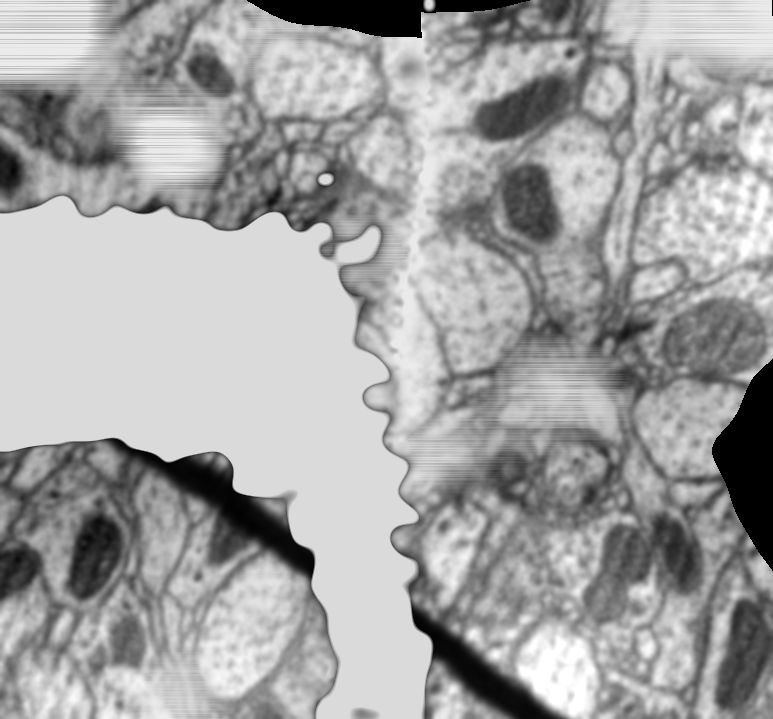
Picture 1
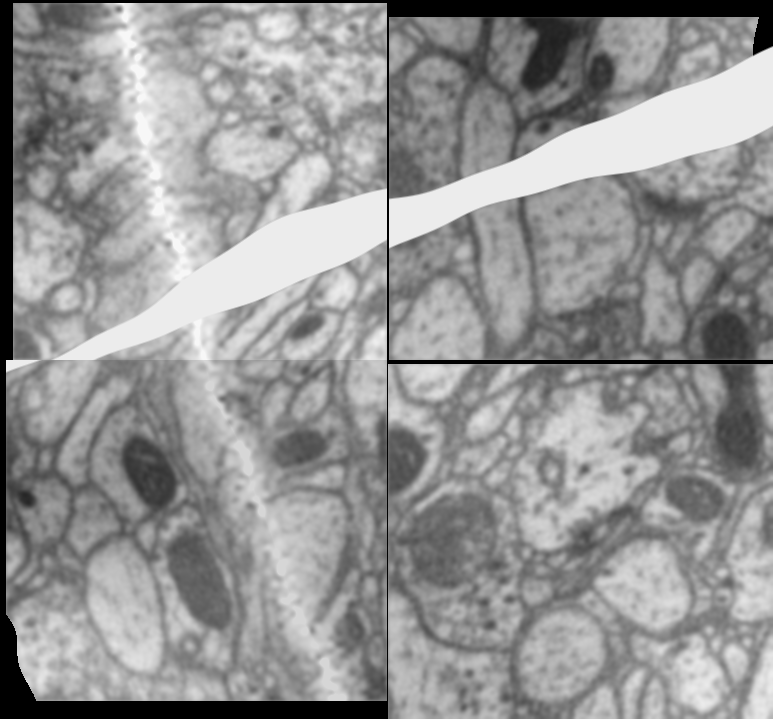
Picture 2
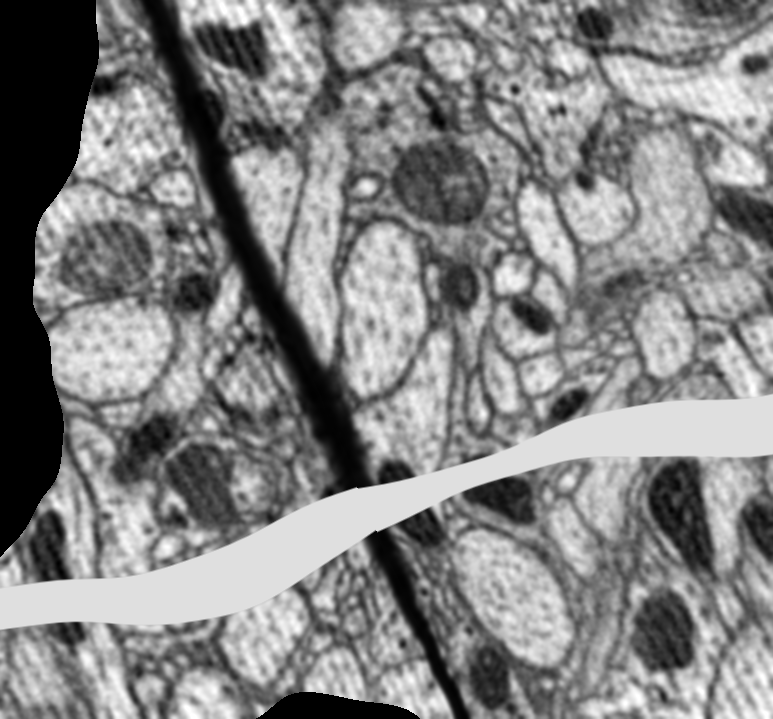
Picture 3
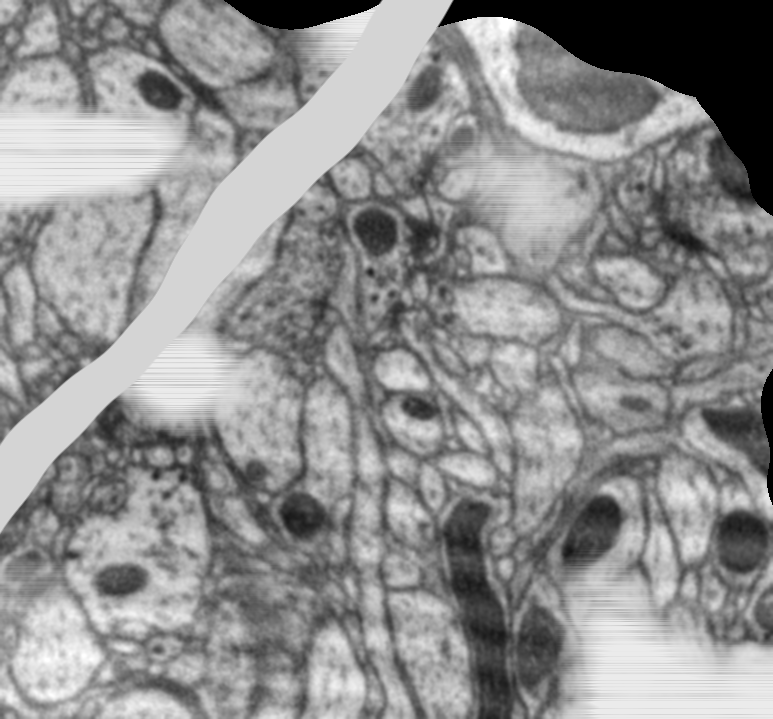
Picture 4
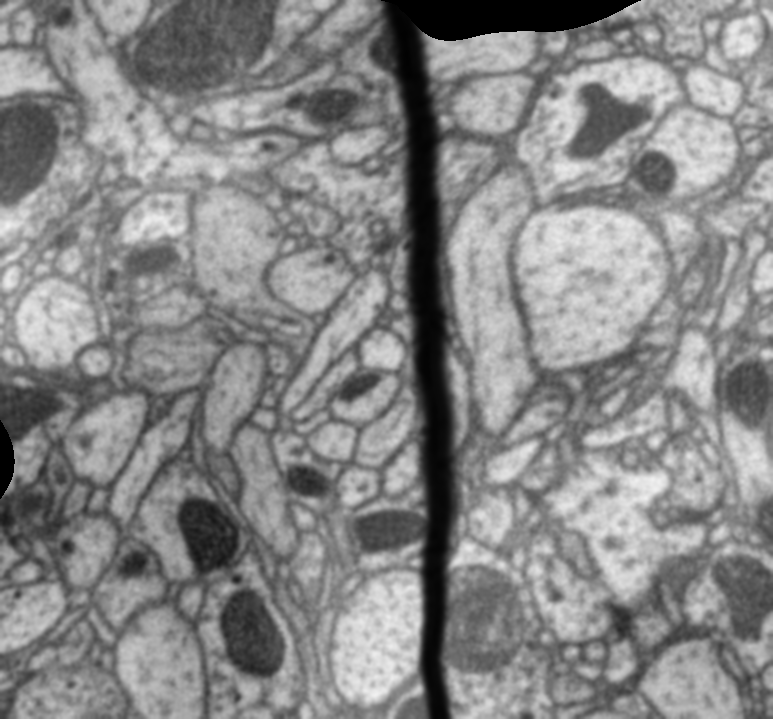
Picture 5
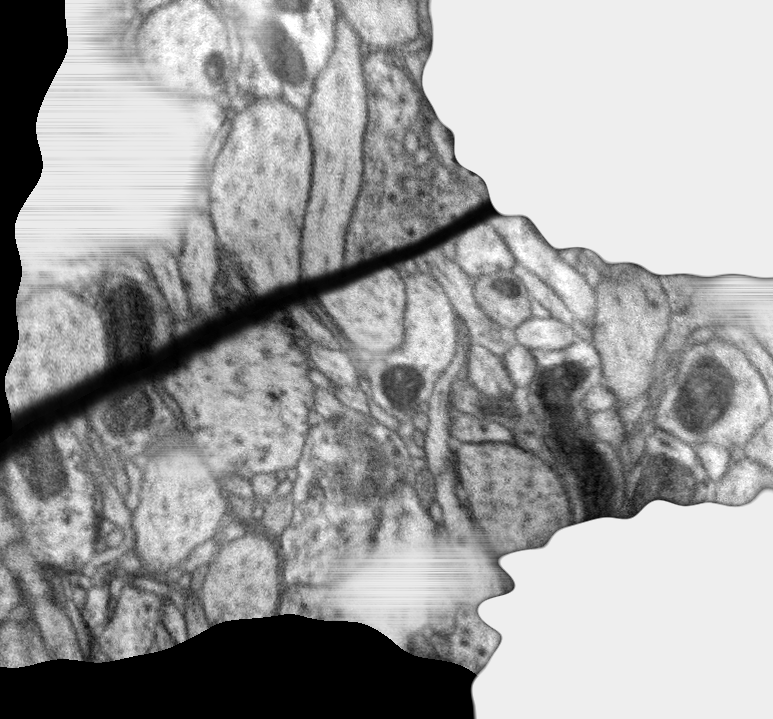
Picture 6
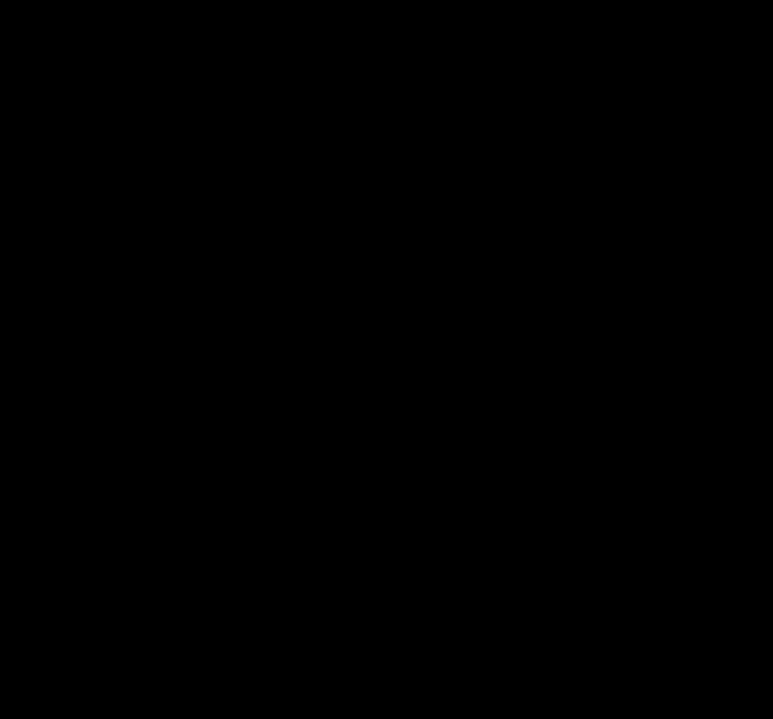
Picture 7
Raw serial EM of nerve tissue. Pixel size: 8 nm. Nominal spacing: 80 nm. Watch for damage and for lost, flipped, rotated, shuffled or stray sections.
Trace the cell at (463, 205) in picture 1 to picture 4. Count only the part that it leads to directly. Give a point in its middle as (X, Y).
(144, 103)

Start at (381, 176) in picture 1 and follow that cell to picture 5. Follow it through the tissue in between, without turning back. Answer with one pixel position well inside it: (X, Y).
(495, 105)

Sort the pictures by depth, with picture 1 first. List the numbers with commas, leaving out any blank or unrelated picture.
1, 3, 5, 2, 6, 4

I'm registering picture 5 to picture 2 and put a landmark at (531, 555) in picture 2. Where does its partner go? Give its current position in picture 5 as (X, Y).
(560, 646)

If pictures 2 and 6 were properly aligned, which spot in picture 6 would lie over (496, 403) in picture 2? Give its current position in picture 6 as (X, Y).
(315, 339)

